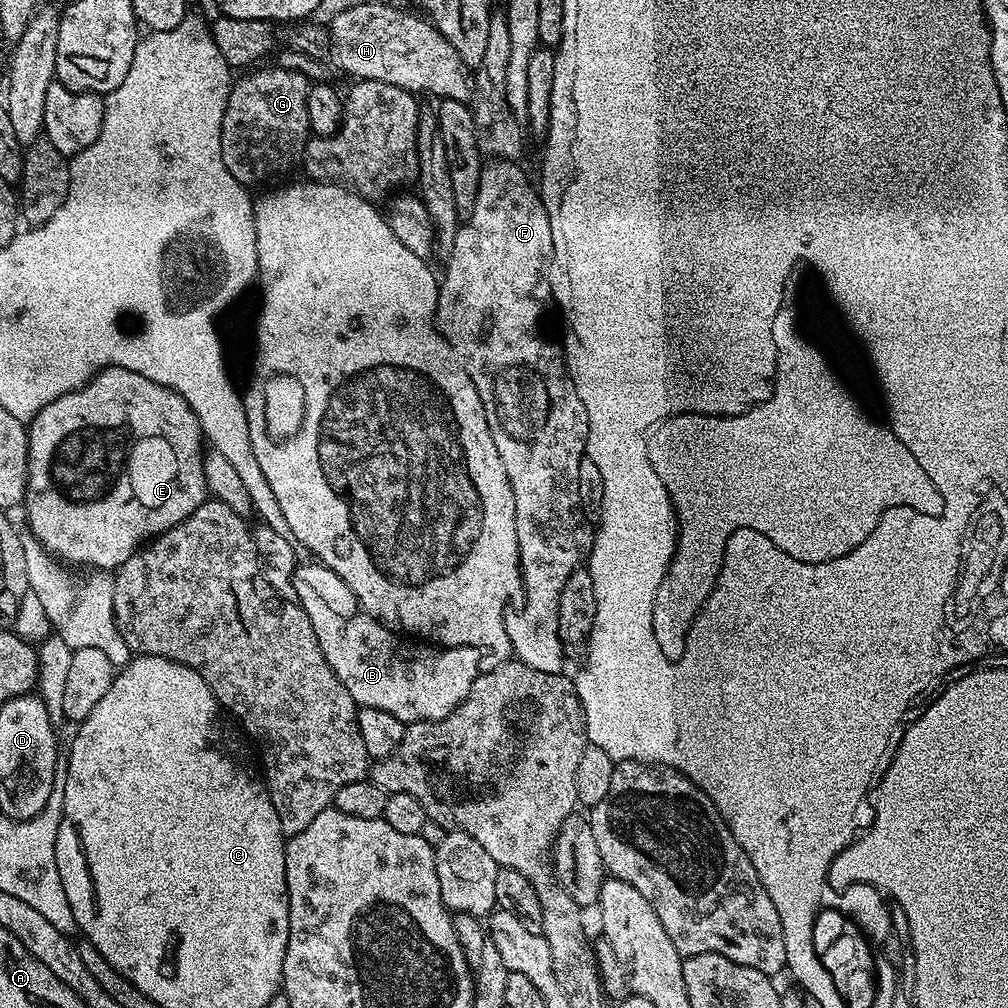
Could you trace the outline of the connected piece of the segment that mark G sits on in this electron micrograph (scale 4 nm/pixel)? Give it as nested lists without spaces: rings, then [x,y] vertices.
[[[275,66],[251,72],[231,85],[220,131],[222,162],[226,162],[226,170],[230,170],[233,178],[245,186],[272,180],[295,164],[297,167],[310,139],[306,114],[308,77]]]

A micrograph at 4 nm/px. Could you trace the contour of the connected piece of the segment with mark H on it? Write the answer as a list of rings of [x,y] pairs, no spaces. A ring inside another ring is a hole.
[[[352,4],[344,8],[330,24],[330,52],[336,55],[336,64],[356,80],[377,80],[398,86],[413,94],[433,92],[436,98],[467,101],[473,95],[469,65],[450,46],[450,42],[423,15],[411,16],[392,4]]]

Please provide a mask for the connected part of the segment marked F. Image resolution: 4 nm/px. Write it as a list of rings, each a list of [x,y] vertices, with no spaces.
[[[489,159],[481,170],[481,184],[478,186],[477,201],[474,202],[474,212],[468,220],[463,221],[457,227],[454,246],[447,253],[448,265],[444,268],[444,276],[439,281],[440,293],[436,299],[436,315],[434,317],[435,327],[441,336],[447,340],[448,345],[456,353],[464,369],[468,371],[468,377],[474,382],[478,394],[484,403],[484,409],[488,415],[488,429],[494,438],[494,446],[498,446],[498,458],[502,458],[502,466],[506,466],[506,478],[510,478],[510,490],[514,490],[514,510],[516,511],[516,529],[518,530],[518,554],[520,555],[520,583],[522,585],[522,597],[524,605],[520,608],[517,616],[509,615],[506,619],[506,634],[512,643],[512,656],[521,660],[526,666],[543,672],[565,671],[566,657],[564,647],[558,638],[558,594],[562,594],[562,586],[566,586],[566,578],[574,574],[574,570],[585,563],[586,557],[592,550],[594,539],[593,529],[586,519],[580,499],[578,498],[578,462],[586,458],[588,447],[588,415],[586,406],[582,406],[582,398],[578,398],[578,390],[574,390],[574,382],[568,373],[568,367],[564,364],[564,349],[559,343],[544,337],[544,328],[540,325],[540,319],[544,316],[544,307],[550,304],[552,287],[548,281],[548,266],[552,263],[552,251],[554,242],[550,234],[550,218],[546,214],[546,206],[541,200],[539,191],[528,181],[526,173],[520,169],[519,163],[510,160]]]

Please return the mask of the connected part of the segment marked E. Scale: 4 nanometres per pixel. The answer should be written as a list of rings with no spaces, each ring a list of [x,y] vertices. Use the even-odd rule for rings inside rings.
[[[103,368],[87,384],[62,394],[50,406],[46,406],[27,425],[28,430],[28,495],[22,505],[28,511],[28,528],[36,540],[48,552],[53,552],[60,562],[69,560],[72,564],[85,564],[88,570],[115,570],[125,564],[137,550],[153,538],[162,535],[176,524],[181,524],[209,495],[204,477],[204,454],[206,441],[200,431],[196,411],[179,396],[173,388],[162,386],[134,370],[125,368]]]

